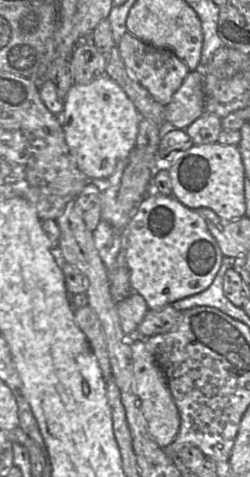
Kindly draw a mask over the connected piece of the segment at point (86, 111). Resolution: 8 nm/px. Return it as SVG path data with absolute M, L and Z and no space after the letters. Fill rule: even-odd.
M107 75L86 85L74 83L63 100L63 110L58 119L77 167L89 180L106 180L114 172L117 163L128 157L136 146L140 114L124 90Z

